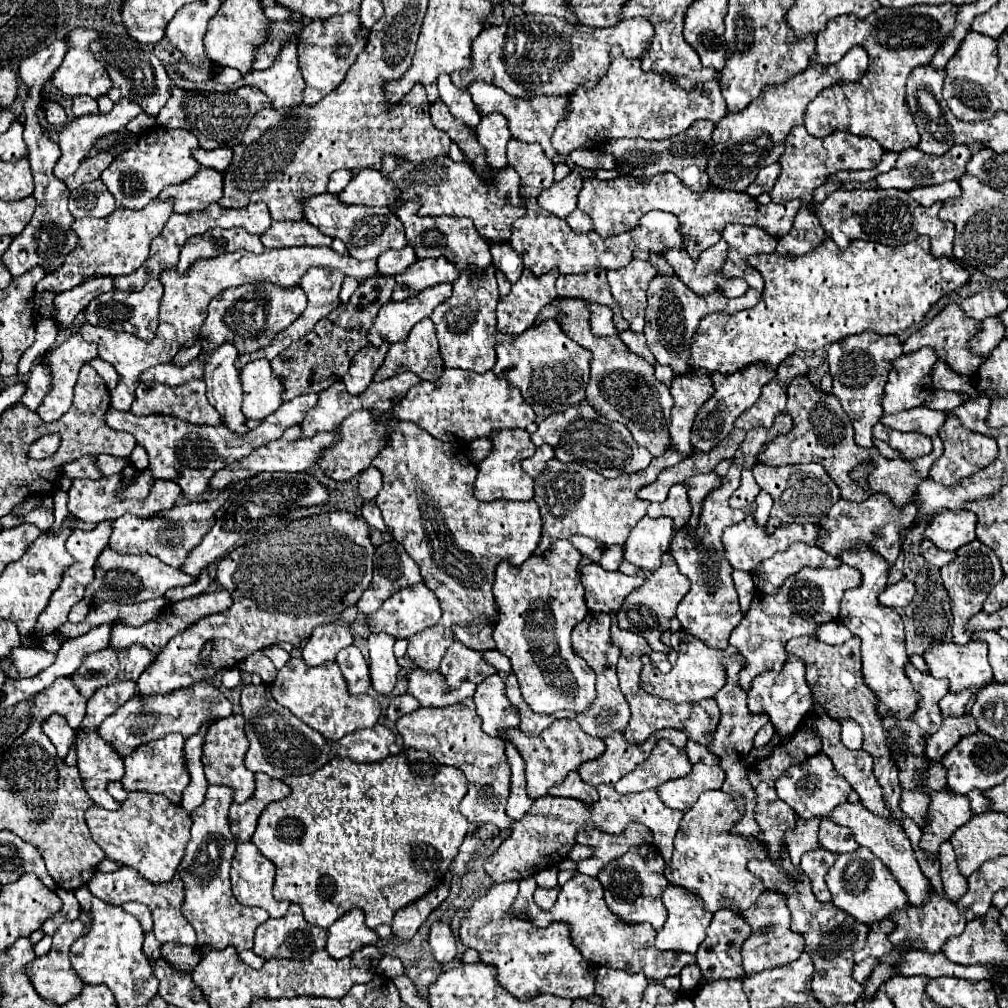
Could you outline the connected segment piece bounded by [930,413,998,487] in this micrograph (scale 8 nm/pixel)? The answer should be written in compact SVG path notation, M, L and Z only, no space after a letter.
M948 413L948 419L944 421L942 429L938 431L938 437L944 443L944 453L940 459L934 461L934 465L930 469L930 479L936 483L942 483L942 485L948 485L948 487L956 485L962 477L968 477L968 475L976 473L978 469L984 469L986 465L990 465L998 453L996 439L966 429L952 413Z

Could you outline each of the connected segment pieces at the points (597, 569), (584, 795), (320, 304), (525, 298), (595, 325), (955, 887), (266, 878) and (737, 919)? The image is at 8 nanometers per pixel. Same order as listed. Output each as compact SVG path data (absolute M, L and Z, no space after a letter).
M598 563L580 569L580 583L586 591L584 599L590 611L618 613L628 593L638 589L644 579L638 575L624 575L620 571L604 571Z
M572 771L572 773L562 781L562 785L556 785L556 787L550 789L548 793L550 793L550 795L558 795L558 797L582 799L582 801L586 801L586 803L594 803L594 799L596 799L596 787L586 785L576 771Z
M310 267L306 273L304 273L304 277L302 277L302 281L300 281L300 287L304 289L304 293L306 293L306 297L308 297L308 307L306 307L306 311L290 325L290 327L286 327L286 329L282 329L282 333L278 333L278 337L268 345L268 347L262 347L262 349L258 349L258 353L250 353L250 355L240 355L238 357L238 361L236 361L236 365L238 365L238 369L242 369L246 363L250 363L250 361L254 361L254 359L268 359L268 361L272 361L278 353L282 353L282 349L288 349L290 347L290 343L294 343L294 341L298 341L298 339L302 339L306 333L310 333L310 329L314 329L314 325L322 319L322 317L326 317L334 307L338 307L340 305L340 297L338 297L338 293L340 293L340 285L342 285L342 279L344 279L344 273L338 273L338 269L324 269L324 267Z
M524 269L522 277L512 285L510 293L498 301L496 327L508 335L520 335L530 325L534 325L540 309L558 297L554 289L558 275L558 271L550 271L542 277L536 277Z
M588 303L590 307L590 325L592 325L592 331L594 335L598 337L608 337L608 335L614 335L616 333L616 327L612 323L612 311L604 305L598 305L598 303Z
M942 843L940 845L940 875L942 875L942 885L946 891L946 897L950 901L958 901L958 897L962 897L968 889L968 879L960 873L958 865L956 865L956 855L952 851L950 843Z
M238 843L232 857L232 893L238 903L248 907L262 907L270 917L282 917L290 903L272 897L274 863L270 863L254 843Z
M722 909L720 913L714 913L714 919L706 931L706 939L702 941L702 945L696 951L696 963L702 971L700 985L706 985L706 983L718 981L718 979L746 977L746 971L742 969L742 957L740 957L740 949L742 949L742 943L746 941L746 937L750 937L750 925L746 925L746 921L740 915L730 913L730 909Z

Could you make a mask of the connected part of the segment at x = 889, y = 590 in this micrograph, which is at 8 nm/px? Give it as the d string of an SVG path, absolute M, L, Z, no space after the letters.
M902 579L902 581L894 583L894 585L888 585L888 587L880 593L878 601L880 601L884 607L898 609L898 607L906 607L906 605L912 601L914 593L916 593L916 587L914 587L910 581Z

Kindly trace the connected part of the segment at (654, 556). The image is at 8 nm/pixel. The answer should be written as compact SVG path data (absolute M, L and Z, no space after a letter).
M642 517L630 531L630 537L622 545L624 559L640 569L658 569L662 553L668 551L670 537L674 533L674 521L670 517Z

